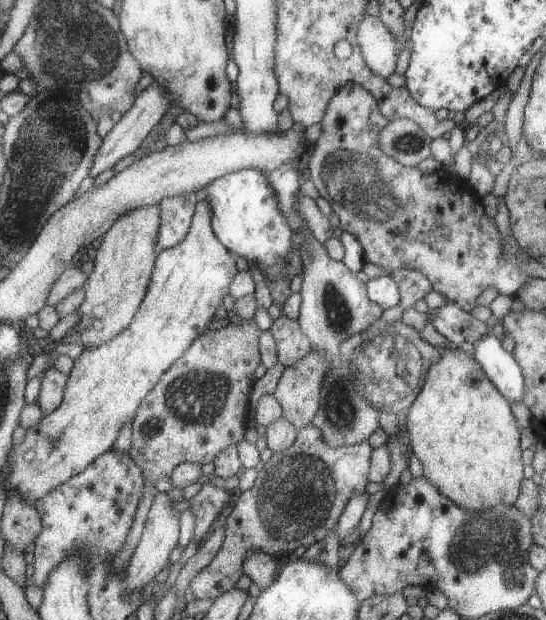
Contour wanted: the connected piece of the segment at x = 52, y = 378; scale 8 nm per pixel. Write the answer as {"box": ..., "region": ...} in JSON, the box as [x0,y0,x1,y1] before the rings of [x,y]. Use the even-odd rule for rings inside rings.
{"box":[36,366,68,415],"region":[[[54,366],[44,372],[36,403],[45,415],[51,414],[61,404],[67,382],[68,376]]]}

